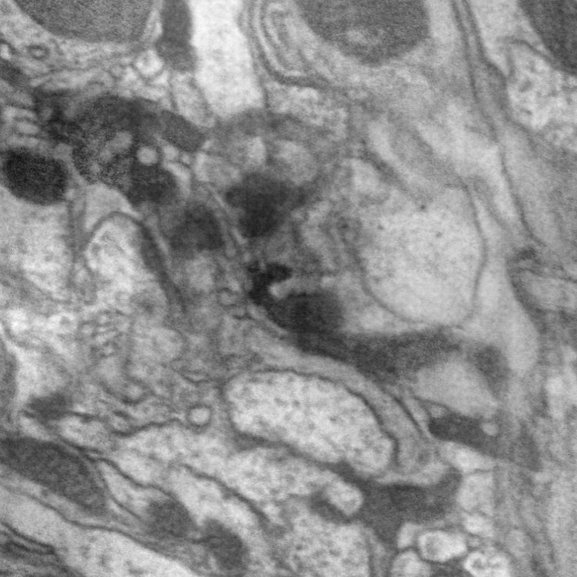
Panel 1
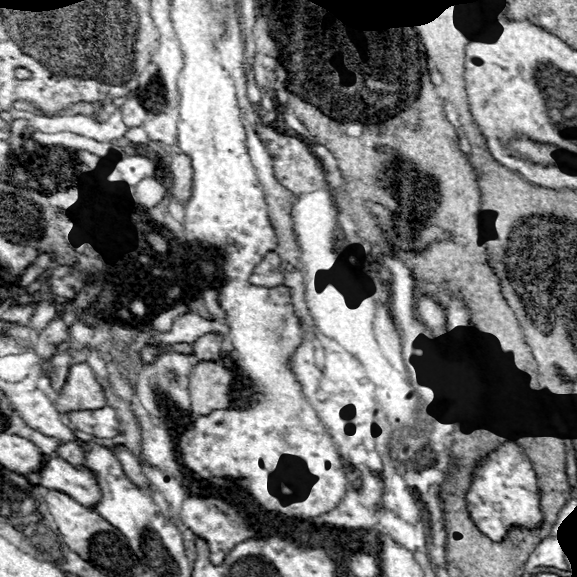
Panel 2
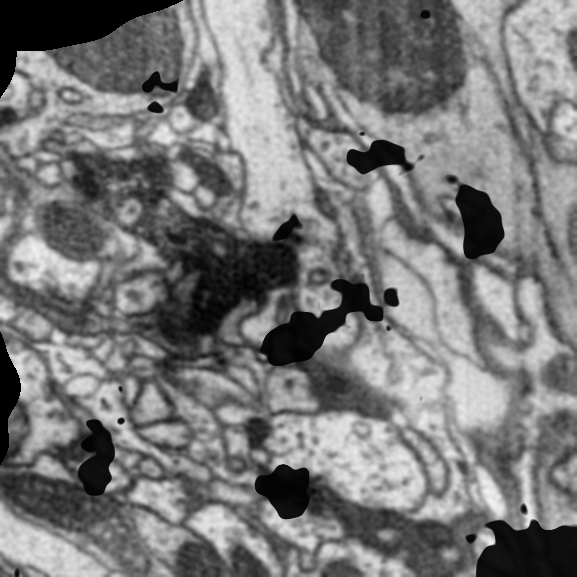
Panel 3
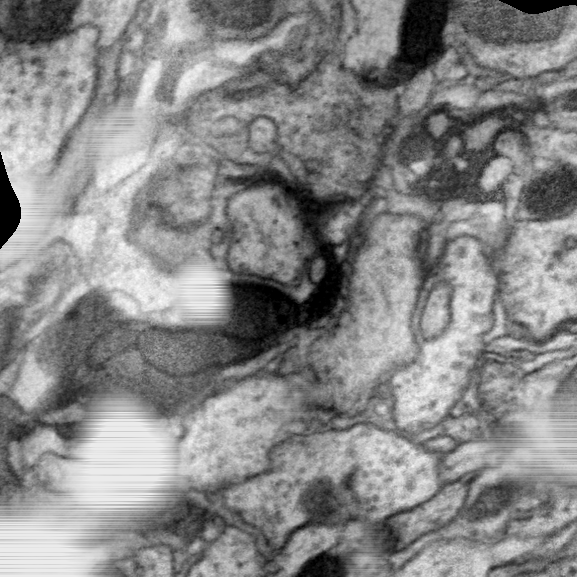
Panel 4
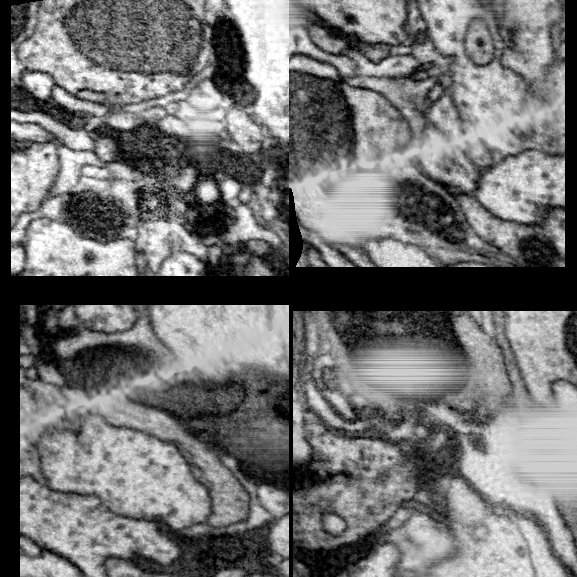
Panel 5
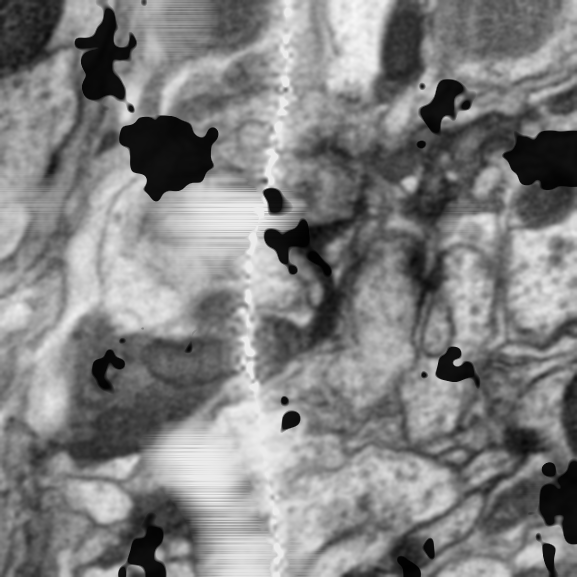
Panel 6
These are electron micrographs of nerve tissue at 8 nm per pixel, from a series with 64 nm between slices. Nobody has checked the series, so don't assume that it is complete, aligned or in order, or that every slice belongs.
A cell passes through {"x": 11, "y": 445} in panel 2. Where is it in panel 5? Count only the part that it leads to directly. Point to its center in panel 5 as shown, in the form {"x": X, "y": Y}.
{"x": 452, "y": 167}

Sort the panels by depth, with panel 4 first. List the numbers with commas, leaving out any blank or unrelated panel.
4, 6, 5, 1, 3, 2

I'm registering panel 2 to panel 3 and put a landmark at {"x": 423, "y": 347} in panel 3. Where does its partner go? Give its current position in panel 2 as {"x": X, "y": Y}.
{"x": 355, "y": 358}

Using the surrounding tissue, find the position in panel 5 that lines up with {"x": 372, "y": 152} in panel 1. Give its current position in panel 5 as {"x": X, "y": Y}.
{"x": 426, "y": 502}

